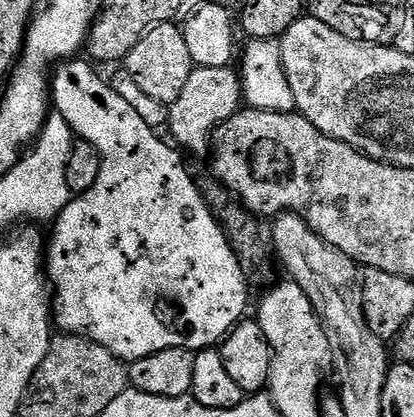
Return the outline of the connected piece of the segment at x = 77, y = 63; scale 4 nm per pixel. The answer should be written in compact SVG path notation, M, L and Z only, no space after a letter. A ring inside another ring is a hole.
M72 57L60 62L53 71L51 91L54 108L68 121L74 134L79 139L84 139L94 145L98 149L100 157L103 158L101 173L93 185L93 189L72 198L67 208L54 220L55 232L49 235L45 243L45 270L50 286L53 288L54 322L60 332L69 335L83 335L86 339L92 339L124 361L149 357L149 353L161 353L161 349L183 347L187 351L196 352L214 348L216 344L226 339L231 328L236 327L248 314L247 290L249 290L249 284L241 269L239 259L231 247L231 242L225 237L223 226L215 220L215 214L211 212L202 193L199 192L196 176L191 176L190 169L183 164L182 157L184 158L184 156L166 138L163 140L159 136L162 134L156 128L145 125L144 119L125 102L125 97L121 97L121 93L117 93L114 86L108 80L106 83L94 69L96 70L86 58Z

